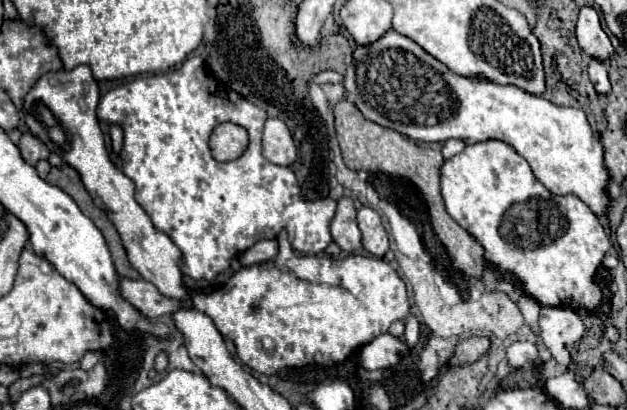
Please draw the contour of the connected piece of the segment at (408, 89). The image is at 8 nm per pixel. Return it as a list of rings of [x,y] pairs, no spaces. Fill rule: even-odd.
[[[394,30],[372,44],[356,46],[352,58],[354,62],[344,74],[344,88],[364,118],[386,124],[386,128],[418,142],[460,138],[466,144],[476,144],[492,138],[502,140],[528,160],[536,178],[552,194],[576,194],[598,216],[606,212],[604,150],[600,142],[594,142],[584,110],[556,106],[512,84],[504,86],[480,76],[454,74],[414,40]]]

